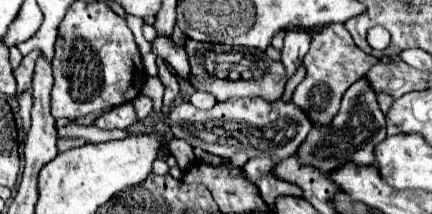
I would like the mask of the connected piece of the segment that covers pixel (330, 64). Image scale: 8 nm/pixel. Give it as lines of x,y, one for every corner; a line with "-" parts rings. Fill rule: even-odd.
329,24
329,26
323,26
319,30
311,32
311,48
309,48
303,64
307,68
307,76
295,88
293,102
301,110
307,110
309,118
313,120
313,126
321,126
321,124
329,124
333,120
333,116
339,112
343,94
355,80
359,80
367,74
367,70
373,66
373,56
365,54
363,50
359,50
355,46
345,24

